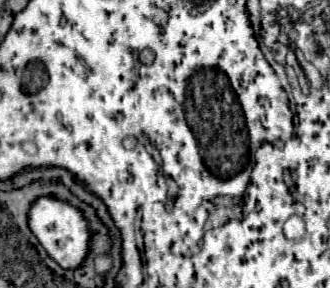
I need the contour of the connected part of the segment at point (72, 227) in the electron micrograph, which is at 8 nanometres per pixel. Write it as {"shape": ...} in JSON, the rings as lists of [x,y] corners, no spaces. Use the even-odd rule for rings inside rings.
{"shape":[[[41,197],[33,203],[29,211],[29,227],[45,247],[45,251],[63,267],[63,269],[77,269],[83,257],[87,255],[87,221],[83,219],[81,211],[69,203],[63,203],[53,197]]]}

